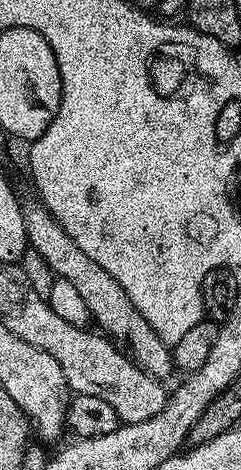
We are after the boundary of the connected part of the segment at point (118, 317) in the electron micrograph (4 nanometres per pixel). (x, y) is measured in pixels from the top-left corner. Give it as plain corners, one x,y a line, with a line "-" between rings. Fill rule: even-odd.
24,198
21,203
30,250
36,251
47,262
48,269
53,274
60,275
83,298
88,313
95,318
96,328
102,329
116,344
122,345
132,361
147,374
154,375
160,381
166,380
166,375
173,371
171,347
163,343
157,333
153,333
149,321
141,317
137,305
129,301
129,293
121,289
117,280
109,277
109,273
105,273
105,269
101,269
101,265
97,265
93,257
85,257
85,253
81,253
77,241
73,241
73,237
65,233
63,226
51,216
51,210
43,206
38,198
30,198

